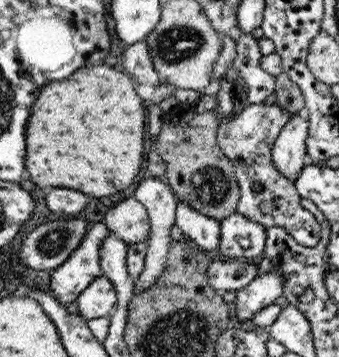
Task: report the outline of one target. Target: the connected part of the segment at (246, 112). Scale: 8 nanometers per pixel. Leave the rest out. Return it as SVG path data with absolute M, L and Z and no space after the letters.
M263 103L248 104L242 108L233 118L224 118L219 122L217 129L217 142L226 157L234 162L235 177L238 179L240 191L237 213L248 220L258 223L264 228L283 227L298 244L304 247L314 247L321 239L321 226L310 211L301 205L300 194L297 190L297 181L286 179L280 175L280 170L272 159L272 148L281 129L289 122L293 113L284 111L275 103L267 106Z

